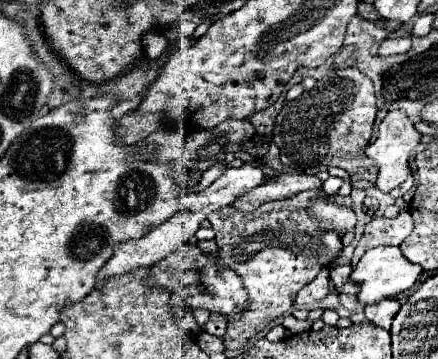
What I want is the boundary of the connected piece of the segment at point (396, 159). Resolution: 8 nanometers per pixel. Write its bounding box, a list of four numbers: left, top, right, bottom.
[364,112,420,192]

